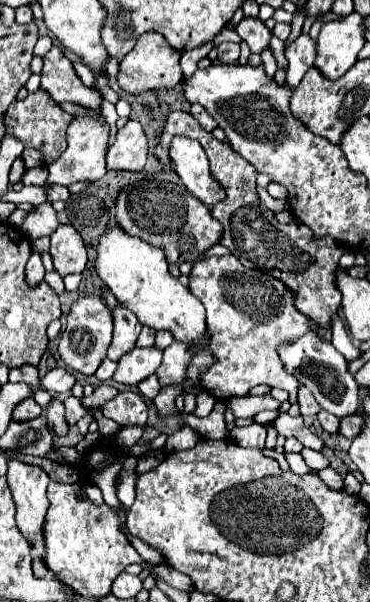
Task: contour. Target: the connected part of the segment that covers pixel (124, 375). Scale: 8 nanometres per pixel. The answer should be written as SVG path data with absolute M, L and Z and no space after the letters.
M134 348L130 354L124 354L118 360L114 380L126 386L138 386L144 378L152 376L162 362L162 350L152 348Z

